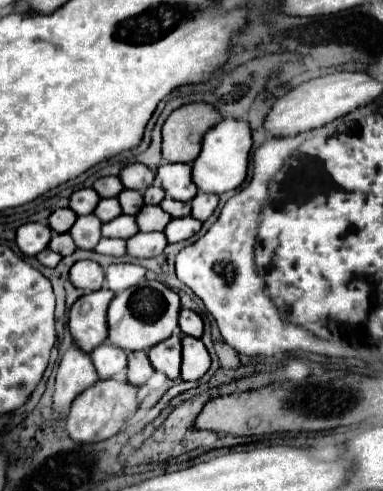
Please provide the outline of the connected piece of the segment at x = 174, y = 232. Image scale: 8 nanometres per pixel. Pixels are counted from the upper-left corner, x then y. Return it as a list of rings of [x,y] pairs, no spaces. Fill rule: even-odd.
[[[179,217],[179,219],[171,219],[171,223],[165,227],[163,233],[167,235],[169,243],[177,243],[193,237],[199,229],[201,229],[201,221],[193,217]]]

